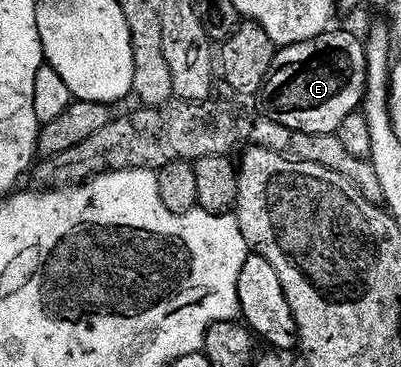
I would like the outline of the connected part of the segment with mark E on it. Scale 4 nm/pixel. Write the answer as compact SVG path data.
M329 31L302 43L285 45L279 50L270 67L264 86L258 94L258 102L263 116L274 123L282 123L282 127L290 127L294 131L306 131L310 135L334 133L342 127L346 115L357 112L363 106L366 91L366 51L363 40L352 33L335 33Z

